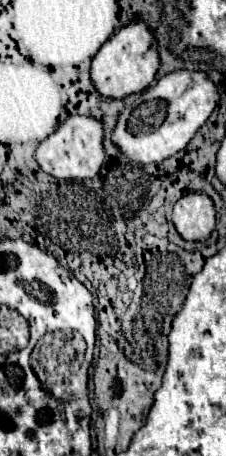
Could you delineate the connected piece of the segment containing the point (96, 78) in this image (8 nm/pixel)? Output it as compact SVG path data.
M134 20L98 50L90 64L90 82L102 98L126 98L146 90L154 80L158 66L160 62L150 30L140 20Z

